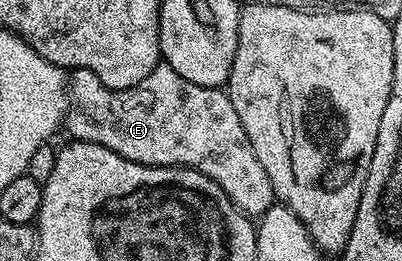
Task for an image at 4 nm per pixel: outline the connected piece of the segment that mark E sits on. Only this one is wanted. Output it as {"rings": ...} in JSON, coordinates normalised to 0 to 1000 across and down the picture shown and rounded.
{"rings":[[[391,245],[371,291],[343,314],[343,330],[301,352],[244,314],[224,268],[187,264],[174,291],[164,506],[167,490],[179,536],[264,559],[264,575],[284,575],[284,590],[303,590],[303,605],[323,621],[386,644],[493,651],[532,693],[577,762],[582,789],[619,835],[662,824],[687,766],[672,682],[662,682],[662,651],[652,651],[652,621],[642,621],[642,590],[632,590],[632,559],[622,559],[622,529],[612,498],[602,498],[602,467],[592,467],[592,433],[582,425],[565,349],[555,333],[515,337],[458,307],[420,245]]]}

